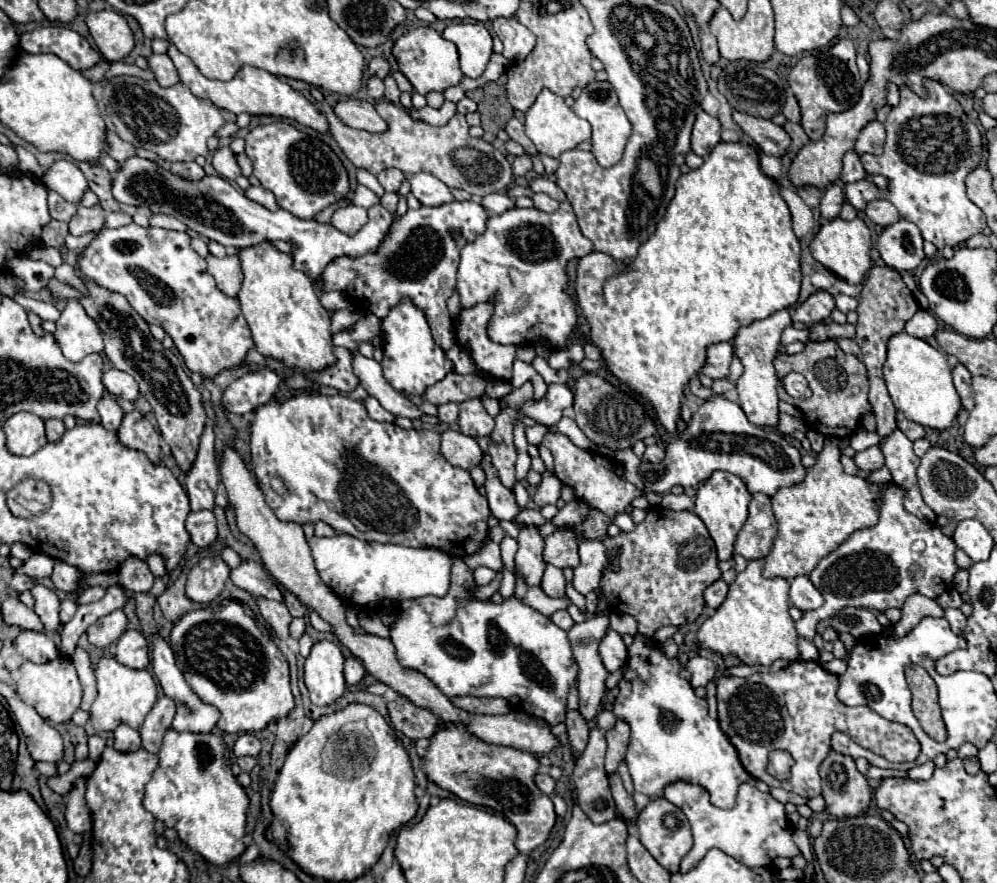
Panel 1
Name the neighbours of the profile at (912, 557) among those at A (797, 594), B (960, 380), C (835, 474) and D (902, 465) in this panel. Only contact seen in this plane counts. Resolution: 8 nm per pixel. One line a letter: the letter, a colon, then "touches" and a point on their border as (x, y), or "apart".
A: touches (819, 592)
B: apart
C: touches (854, 532)
D: touches (906, 509)

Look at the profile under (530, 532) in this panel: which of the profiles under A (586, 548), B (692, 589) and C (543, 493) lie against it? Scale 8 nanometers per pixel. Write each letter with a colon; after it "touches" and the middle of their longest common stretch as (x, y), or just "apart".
A: apart
B: apart
C: apart

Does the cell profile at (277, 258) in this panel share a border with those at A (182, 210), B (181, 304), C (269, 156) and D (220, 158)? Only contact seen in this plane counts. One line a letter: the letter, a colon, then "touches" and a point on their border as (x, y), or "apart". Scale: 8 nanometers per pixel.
A: touches (302, 271)
B: touches (245, 320)
C: apart
D: apart

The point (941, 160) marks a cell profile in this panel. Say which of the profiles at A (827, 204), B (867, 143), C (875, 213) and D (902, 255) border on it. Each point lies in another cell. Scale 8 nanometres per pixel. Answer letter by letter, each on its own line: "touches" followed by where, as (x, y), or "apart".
A: touches (843, 192)
B: touches (883, 145)
C: touches (888, 201)
D: touches (914, 225)

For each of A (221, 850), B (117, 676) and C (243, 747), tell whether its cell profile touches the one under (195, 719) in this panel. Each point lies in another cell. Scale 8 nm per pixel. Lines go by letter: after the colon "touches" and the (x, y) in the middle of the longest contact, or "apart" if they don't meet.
A: touches (190, 731)
B: touches (156, 681)
C: apart

